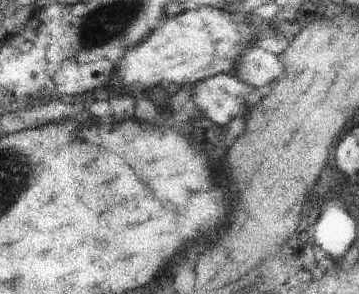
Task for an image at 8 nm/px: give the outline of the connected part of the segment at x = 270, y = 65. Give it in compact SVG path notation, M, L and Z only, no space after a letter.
M260 47L248 48L241 59L239 74L253 87L277 83L287 73L285 62L280 56Z

